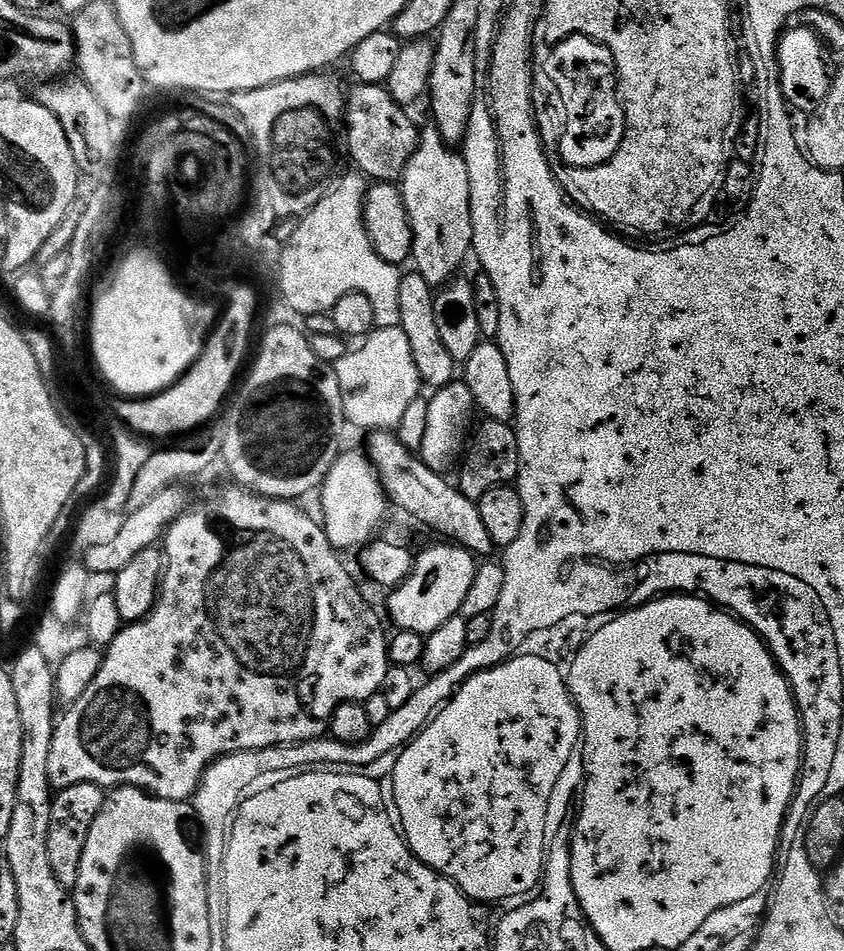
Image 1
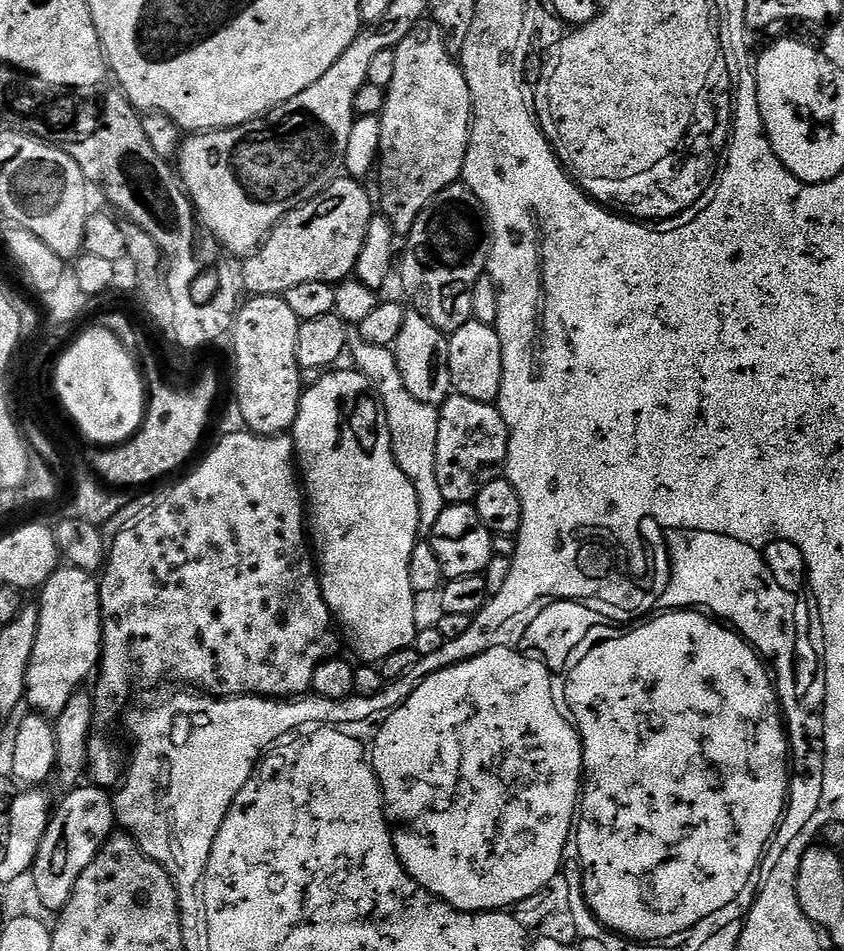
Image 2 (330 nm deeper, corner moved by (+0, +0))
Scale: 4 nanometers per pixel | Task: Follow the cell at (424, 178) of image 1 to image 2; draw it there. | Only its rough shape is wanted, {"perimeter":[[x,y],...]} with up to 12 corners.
{"perimeter":[[416,24],[379,118],[378,208],[397,237],[463,177],[464,69]]}

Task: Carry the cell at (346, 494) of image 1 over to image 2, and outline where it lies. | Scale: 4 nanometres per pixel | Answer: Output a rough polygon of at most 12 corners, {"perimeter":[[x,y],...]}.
{"perimeter":[[358,370],[290,429],[320,589],[357,661],[411,649],[418,494]]}

